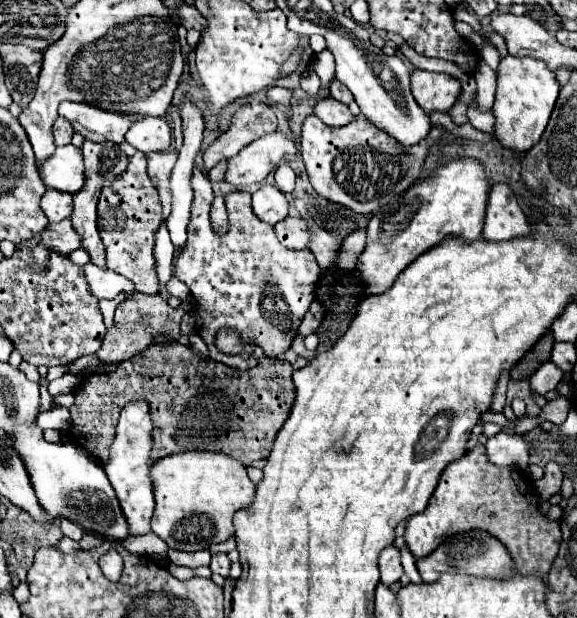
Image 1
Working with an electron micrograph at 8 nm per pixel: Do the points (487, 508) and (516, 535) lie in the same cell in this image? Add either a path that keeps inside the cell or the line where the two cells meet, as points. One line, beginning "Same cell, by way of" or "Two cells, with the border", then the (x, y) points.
Same cell, by way of (508, 516)

